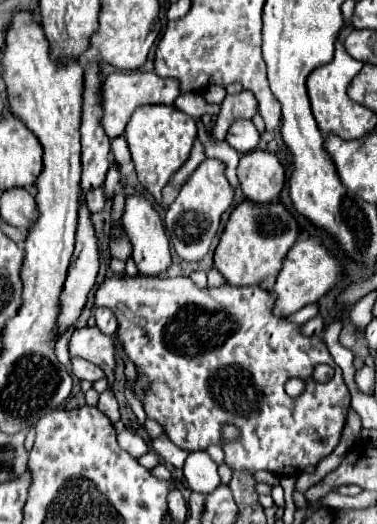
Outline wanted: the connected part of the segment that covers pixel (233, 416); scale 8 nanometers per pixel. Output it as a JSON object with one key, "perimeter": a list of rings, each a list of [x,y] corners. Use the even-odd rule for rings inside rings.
{"perimeter":[[[112,277],[112,279],[106,279],[98,291],[96,291],[96,305],[98,307],[108,307],[112,309],[112,313],[116,313],[118,317],[118,339],[124,347],[124,353],[126,357],[136,365],[136,381],[134,381],[134,393],[136,397],[140,399],[142,407],[144,407],[144,413],[148,419],[154,419],[162,425],[162,429],[168,433],[170,441],[176,443],[180,449],[192,453],[192,451],[205,451],[207,447],[212,443],[218,443],[222,445],[224,453],[226,453],[226,465],[232,469],[232,471],[270,471],[274,475],[282,475],[282,477],[290,477],[290,475],[300,475],[306,467],[310,465],[318,465],[324,457],[328,457],[340,443],[340,435],[342,435],[342,429],[344,429],[344,423],[346,423],[346,411],[350,407],[350,393],[348,393],[348,387],[342,379],[342,371],[340,367],[332,361],[326,345],[322,339],[318,337],[304,337],[300,333],[300,325],[296,323],[290,323],[282,317],[274,317],[272,315],[272,293],[264,291],[264,289],[258,289],[258,287],[232,287],[232,285],[222,285],[222,287],[216,287],[216,289],[200,289],[196,287],[188,277],[176,277],[176,279],[160,279],[160,277],[134,277],[134,279],[126,279],[126,277]],[[320,363],[326,363],[330,367],[334,367],[334,377],[326,383],[316,383],[312,373],[314,373],[314,367],[320,365]],[[288,379],[302,379],[306,383],[306,389],[300,397],[292,399],[286,395],[284,391],[284,383]],[[226,425],[234,425],[238,427],[240,435],[236,441],[224,441],[222,439],[222,429]]]}

